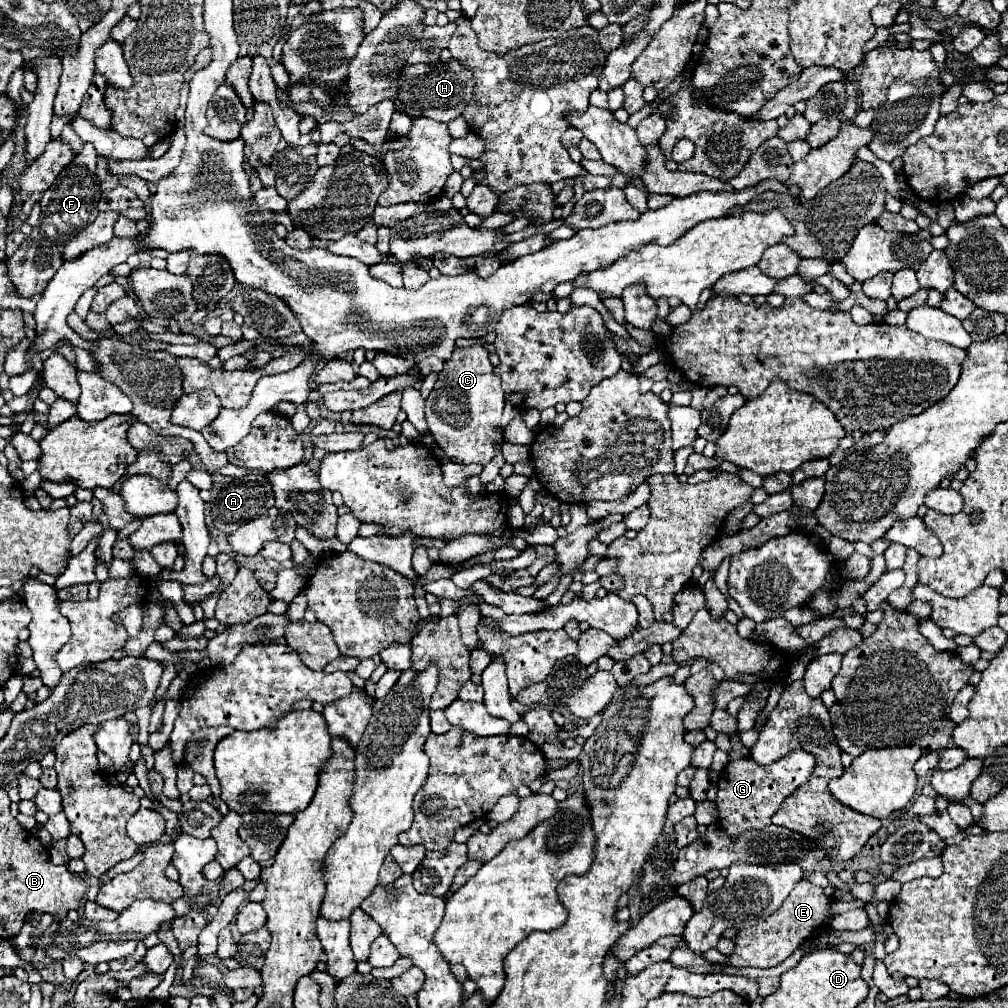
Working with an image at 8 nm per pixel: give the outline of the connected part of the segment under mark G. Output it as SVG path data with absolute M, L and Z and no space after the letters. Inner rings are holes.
M803 749L789 751L785 757L767 767L757 765L751 757L729 761L719 775L717 785L719 791L715 801L721 827L731 837L749 829L765 829L771 823L771 817L779 811L785 797L789 797L799 785L803 785L809 779L813 767L815 767L813 755Z

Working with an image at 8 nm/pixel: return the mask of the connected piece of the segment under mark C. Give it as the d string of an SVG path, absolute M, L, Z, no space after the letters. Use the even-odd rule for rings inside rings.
M481 343L455 347L453 357L445 363L435 389L427 397L425 419L429 433L453 463L487 465L501 449L503 429L499 421L505 405L505 393L501 389L501 379L493 375L493 365L487 355L489 353Z

